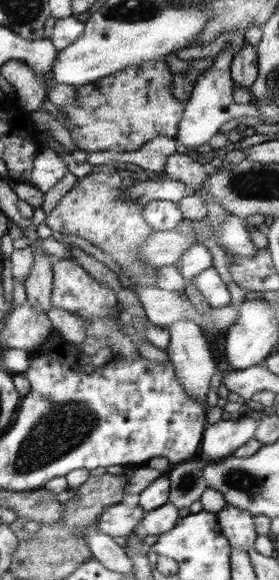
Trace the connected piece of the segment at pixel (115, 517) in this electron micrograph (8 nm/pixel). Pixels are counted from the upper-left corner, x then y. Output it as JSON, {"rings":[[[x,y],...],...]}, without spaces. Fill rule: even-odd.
{"rings":[[[115,504],[104,507],[99,517],[98,528],[112,538],[128,536],[139,525],[144,509],[141,506],[128,507],[124,504]]]}

